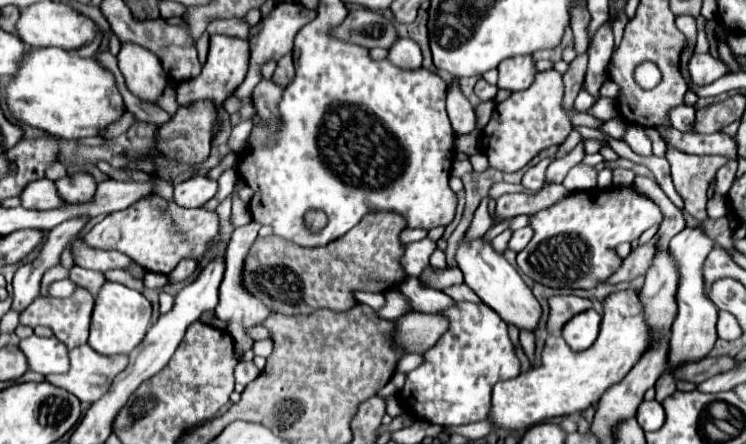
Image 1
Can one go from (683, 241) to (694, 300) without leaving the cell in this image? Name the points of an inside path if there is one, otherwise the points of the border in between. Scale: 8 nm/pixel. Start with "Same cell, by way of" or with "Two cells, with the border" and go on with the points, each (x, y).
Same cell, by way of (691, 271)

